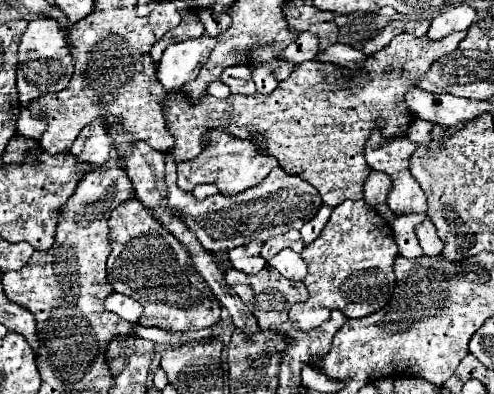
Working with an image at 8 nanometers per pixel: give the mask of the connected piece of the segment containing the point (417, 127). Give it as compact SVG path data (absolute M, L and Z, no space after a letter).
M416 119L408 128L408 137L416 145L422 144L425 148L430 148L433 126L429 121Z

